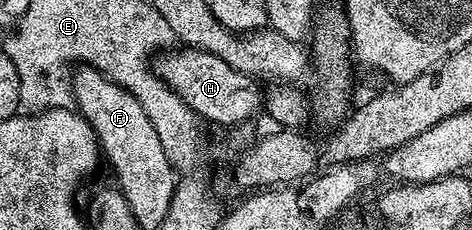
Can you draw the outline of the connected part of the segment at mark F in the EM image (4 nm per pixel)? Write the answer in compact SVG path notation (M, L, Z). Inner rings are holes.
M77 67L70 79L75 107L94 130L103 159L106 164L108 160L112 167L117 180L115 183L126 198L130 210L139 213L140 208L156 208L160 204L160 196L169 198L174 195L178 181L177 169L166 158L166 150L162 150L162 138L158 138L154 122L146 118L142 102L106 78L97 68Z

